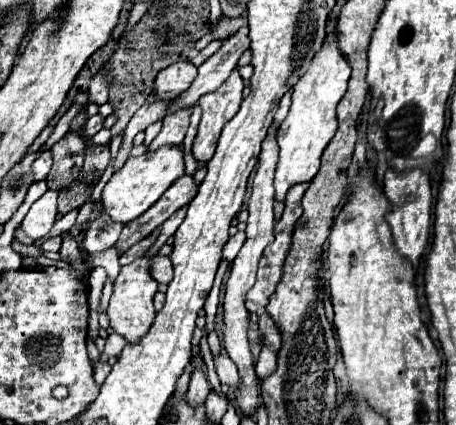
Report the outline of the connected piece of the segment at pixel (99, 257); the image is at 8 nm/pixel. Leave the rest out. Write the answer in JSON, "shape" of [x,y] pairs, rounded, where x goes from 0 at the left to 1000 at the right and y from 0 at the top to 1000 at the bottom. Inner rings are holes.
{"shape":[[[237,584],[228,593],[195,595],[191,614],[184,619],[189,628],[228,626],[228,635],[237,640],[237,654],[250,659],[263,640],[263,621],[259,621],[259,598],[254,584]]]}

